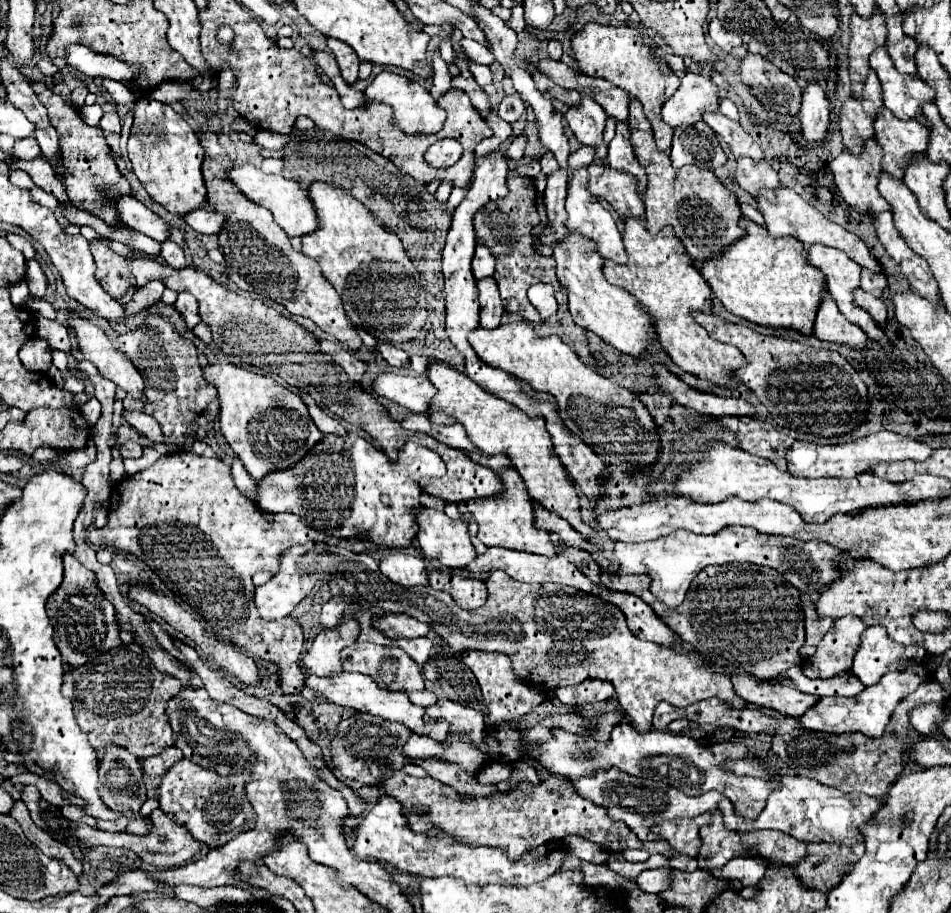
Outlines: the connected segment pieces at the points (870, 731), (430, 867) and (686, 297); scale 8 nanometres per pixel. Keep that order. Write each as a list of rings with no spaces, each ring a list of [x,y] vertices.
[[[911,666],[901,672],[887,672],[879,684],[865,688],[861,694],[853,698],[819,698],[817,706],[813,706],[805,716],[799,718],[801,728],[819,730],[819,732],[861,732],[865,736],[883,736],[887,724],[891,722],[891,716],[897,708],[897,704],[911,692],[919,688],[919,684],[933,680],[933,674],[925,666]]]
[[[379,796],[377,802],[373,804],[373,810],[363,816],[363,822],[353,828],[355,842],[353,842],[353,852],[361,858],[367,860],[369,856],[375,858],[377,862],[389,862],[401,872],[409,872],[415,876],[451,876],[459,878],[465,884],[509,884],[509,886],[525,886],[533,882],[543,882],[547,876],[555,874],[561,866],[565,848],[563,842],[549,842],[547,846],[539,846],[537,852],[529,852],[529,856],[523,856],[517,862],[509,862],[507,856],[501,850],[495,848],[469,848],[467,844],[457,844],[451,836],[445,836],[443,832],[437,834],[437,838],[427,838],[425,834],[415,834],[411,832],[407,820],[401,814],[401,804],[397,804],[389,796]]]
[[[629,216],[629,220],[623,222],[623,240],[631,262],[615,264],[613,260],[605,260],[603,276],[611,284],[625,286],[625,290],[639,300],[641,308],[651,314],[655,320],[653,326],[657,340],[677,366],[719,386],[731,386],[735,382],[733,370],[745,364],[745,358],[741,352],[737,352],[735,346],[713,340],[705,328],[693,320],[693,310],[711,312],[711,292],[705,284],[705,278],[701,278],[701,274],[693,268],[693,262],[683,244],[673,236],[673,228],[665,226],[659,234],[649,234],[645,226],[635,220],[635,216]]]

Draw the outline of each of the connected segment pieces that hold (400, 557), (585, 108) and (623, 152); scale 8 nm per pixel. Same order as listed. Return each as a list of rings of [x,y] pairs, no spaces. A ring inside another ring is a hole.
[[[401,550],[385,552],[381,562],[379,562],[379,570],[391,582],[397,582],[397,584],[401,584],[405,588],[429,584],[423,558],[407,554],[407,552],[401,552]]]
[[[581,94],[579,106],[569,108],[565,120],[577,140],[581,140],[581,144],[591,144],[597,148],[595,160],[603,160],[607,156],[607,146],[603,144],[603,128],[607,122],[607,114],[601,104],[593,100],[593,96]]]
[[[615,120],[615,138],[609,144],[607,158],[609,158],[609,164],[613,164],[615,168],[621,168],[623,172],[637,176],[641,192],[645,190],[645,170],[641,168],[641,164],[637,162],[637,158],[633,154],[633,148],[629,144],[629,128],[621,120]]]

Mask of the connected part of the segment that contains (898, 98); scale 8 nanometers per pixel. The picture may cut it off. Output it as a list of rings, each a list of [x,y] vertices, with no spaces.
[[[885,46],[875,48],[869,62],[881,80],[883,104],[901,120],[917,120],[925,124],[925,116],[921,116],[921,104],[935,98],[933,88],[919,76],[897,72]]]

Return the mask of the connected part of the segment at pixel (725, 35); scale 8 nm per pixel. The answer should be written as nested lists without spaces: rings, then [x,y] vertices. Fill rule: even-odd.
[[[713,18],[713,20],[709,22],[709,36],[713,38],[713,42],[715,42],[719,48],[723,48],[723,50],[727,50],[727,52],[731,52],[733,48],[737,48],[737,46],[743,44],[741,38],[729,34],[729,32],[721,26],[721,22],[719,22],[717,18]]]

